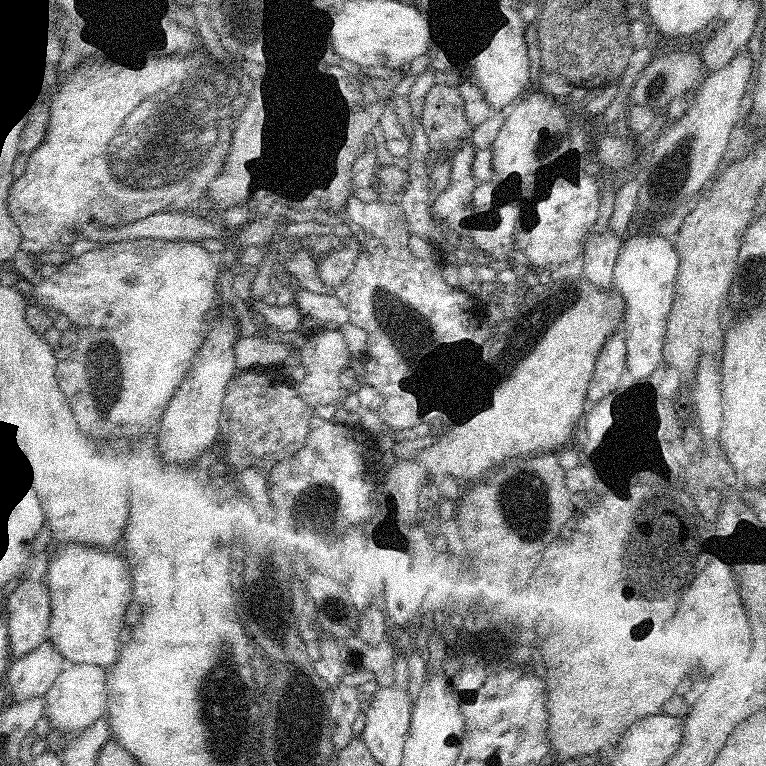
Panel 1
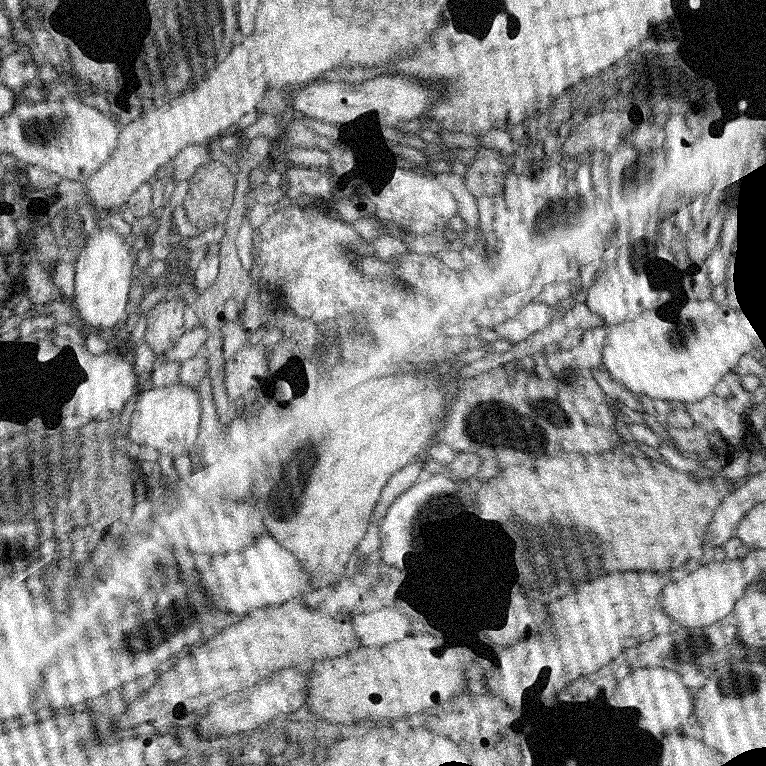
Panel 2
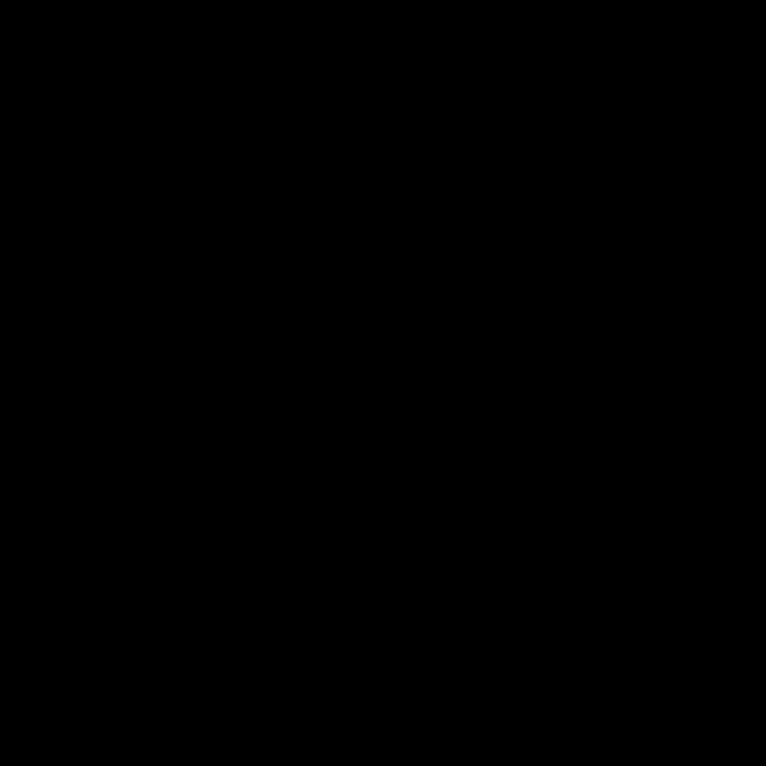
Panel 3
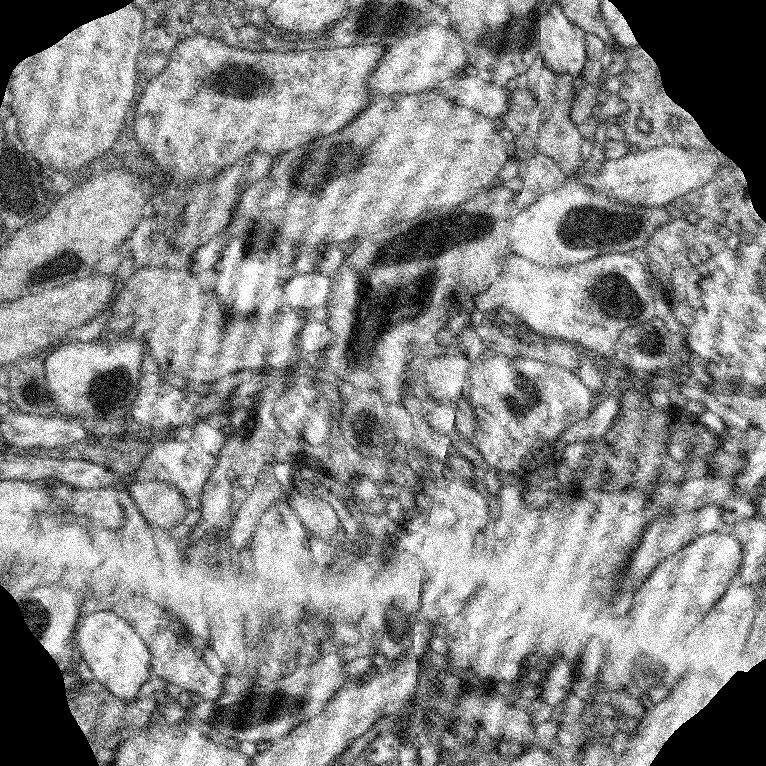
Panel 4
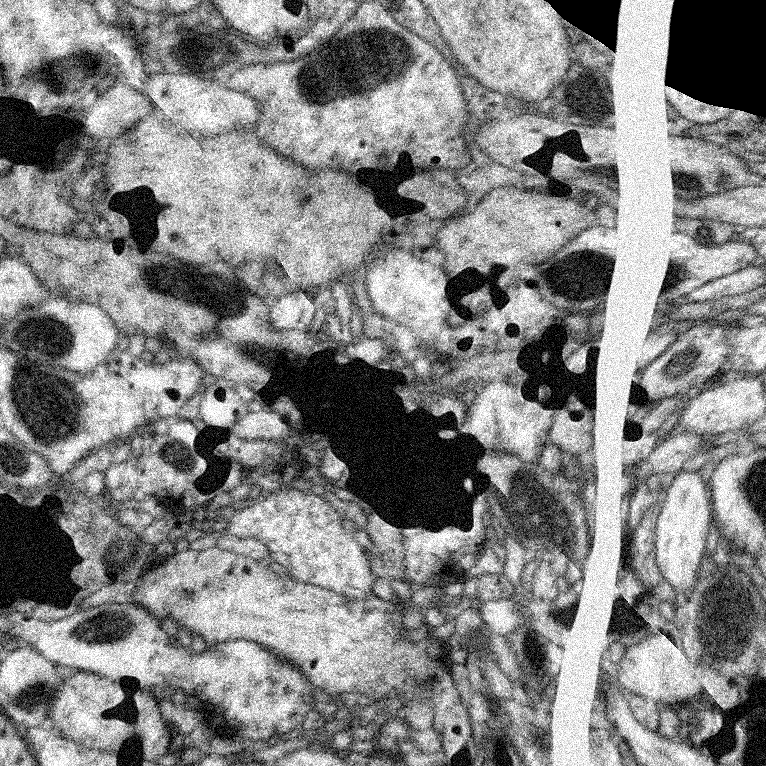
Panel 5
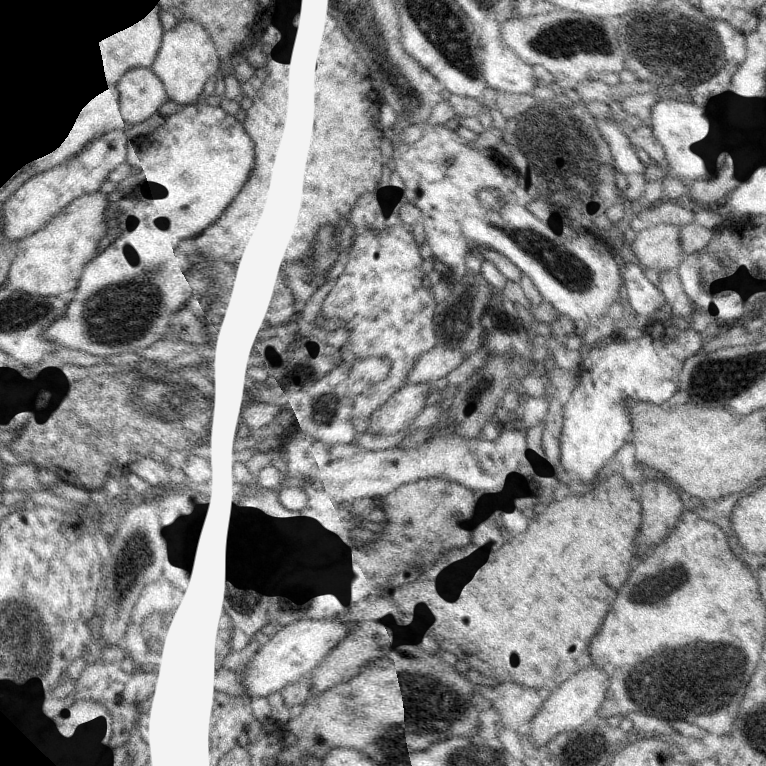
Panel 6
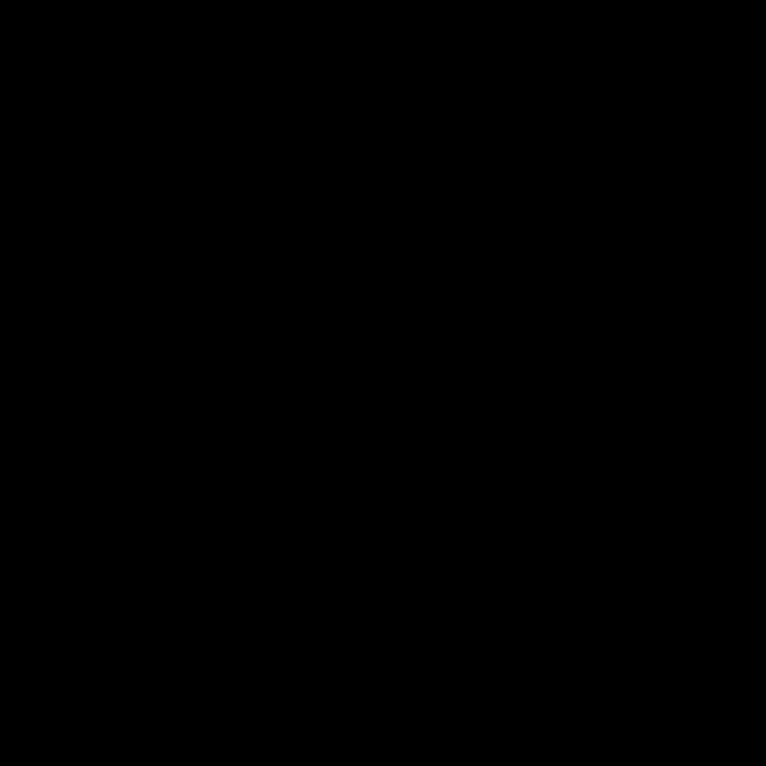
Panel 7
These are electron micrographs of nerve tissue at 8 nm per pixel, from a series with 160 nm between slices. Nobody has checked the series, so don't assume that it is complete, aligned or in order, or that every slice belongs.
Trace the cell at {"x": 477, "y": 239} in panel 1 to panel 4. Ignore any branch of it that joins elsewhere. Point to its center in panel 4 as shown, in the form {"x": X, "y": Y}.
{"x": 163, "y": 508}

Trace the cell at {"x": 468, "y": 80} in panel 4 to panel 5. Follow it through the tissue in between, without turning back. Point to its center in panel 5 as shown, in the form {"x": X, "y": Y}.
{"x": 121, "y": 107}

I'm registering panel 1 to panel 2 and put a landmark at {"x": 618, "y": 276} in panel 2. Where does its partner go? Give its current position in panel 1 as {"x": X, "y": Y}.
{"x": 383, "y": 674}

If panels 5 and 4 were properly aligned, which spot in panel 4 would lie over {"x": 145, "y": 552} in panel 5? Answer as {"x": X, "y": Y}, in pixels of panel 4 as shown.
{"x": 584, "y": 481}

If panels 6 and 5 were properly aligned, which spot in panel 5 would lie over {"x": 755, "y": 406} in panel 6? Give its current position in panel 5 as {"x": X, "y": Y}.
{"x": 687, "y": 239}

